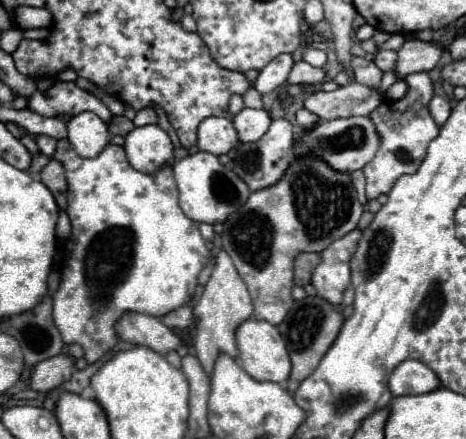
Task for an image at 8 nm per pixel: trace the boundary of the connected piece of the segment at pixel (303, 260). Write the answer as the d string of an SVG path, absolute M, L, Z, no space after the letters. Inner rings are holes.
M301 254L295 262L295 284L305 286L311 280L313 268L319 264L321 256L319 254Z

